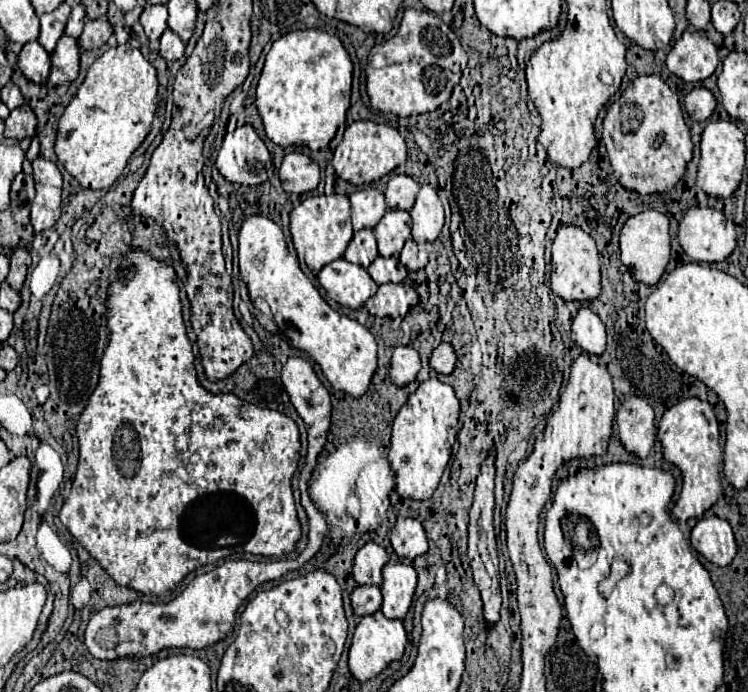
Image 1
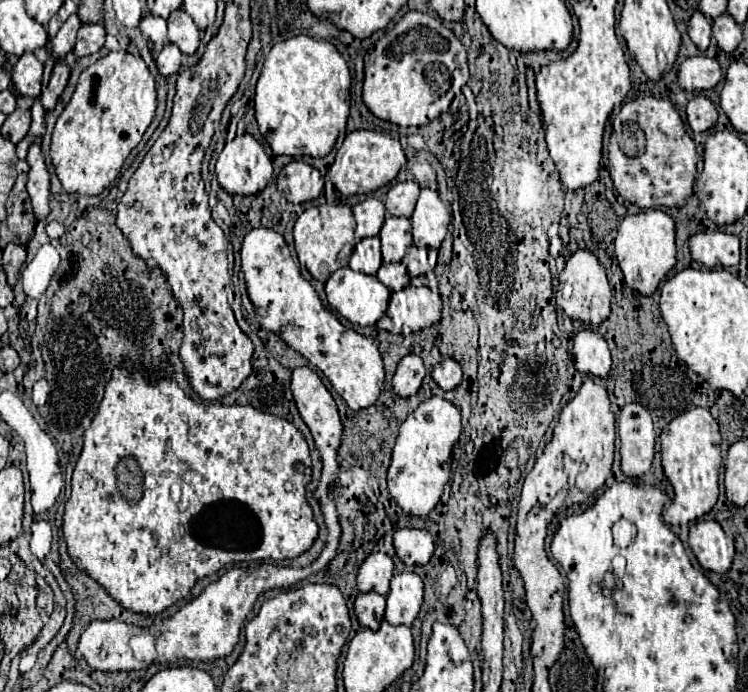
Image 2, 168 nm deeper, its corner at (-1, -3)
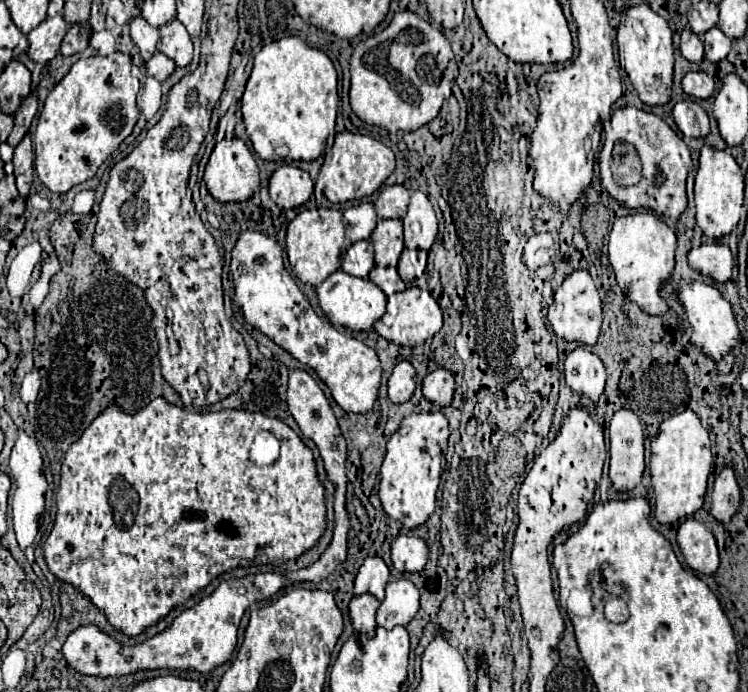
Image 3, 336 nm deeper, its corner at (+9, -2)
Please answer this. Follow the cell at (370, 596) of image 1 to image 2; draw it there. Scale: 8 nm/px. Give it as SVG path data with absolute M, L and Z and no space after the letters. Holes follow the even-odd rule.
M374 591L360 593L354 601L354 613L356 613L360 625L370 627L374 631L380 627L380 623L384 619L384 607L386 607L384 595L378 595Z

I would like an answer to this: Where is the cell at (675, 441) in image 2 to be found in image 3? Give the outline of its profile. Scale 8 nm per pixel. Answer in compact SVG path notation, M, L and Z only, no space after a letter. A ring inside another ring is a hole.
M684 410L660 424L658 436L650 446L650 474L656 498L656 520L660 524L674 524L692 516L704 504L706 480L712 470L710 438L692 410Z

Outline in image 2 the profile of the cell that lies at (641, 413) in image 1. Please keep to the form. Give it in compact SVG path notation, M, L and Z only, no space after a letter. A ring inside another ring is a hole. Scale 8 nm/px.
M638 403L624 405L618 415L618 435L622 443L622 473L628 477L644 475L652 465L656 445L650 413Z

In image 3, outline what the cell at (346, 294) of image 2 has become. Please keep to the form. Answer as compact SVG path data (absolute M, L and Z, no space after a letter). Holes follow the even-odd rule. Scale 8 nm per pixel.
M342 270L328 276L316 288L316 292L318 292L320 308L324 310L328 320L334 326L342 326L348 330L360 332L360 330L372 328L374 322L380 320L384 316L384 310L386 310L386 294L378 286L372 286L372 282L368 282L368 278L356 278L356 276L342 272Z

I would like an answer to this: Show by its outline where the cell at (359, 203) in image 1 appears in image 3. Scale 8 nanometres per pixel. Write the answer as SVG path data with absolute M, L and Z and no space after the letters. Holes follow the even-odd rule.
M360 202L348 210L344 210L344 224L346 224L346 236L352 242L368 240L372 230L376 228L376 210L370 202Z

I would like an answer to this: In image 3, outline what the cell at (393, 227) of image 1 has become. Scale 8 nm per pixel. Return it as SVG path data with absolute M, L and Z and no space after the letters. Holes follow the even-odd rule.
M378 220L376 230L370 236L376 250L376 266L396 266L402 250L402 222L400 220Z

